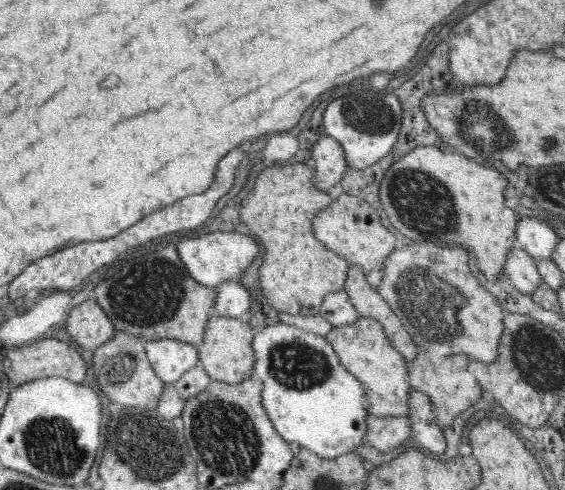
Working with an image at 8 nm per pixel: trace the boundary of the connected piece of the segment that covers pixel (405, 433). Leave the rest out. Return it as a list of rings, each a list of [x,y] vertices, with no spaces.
[[[366,415],[367,435],[365,441],[378,451],[387,453],[411,439],[411,422],[408,416],[376,417]]]

